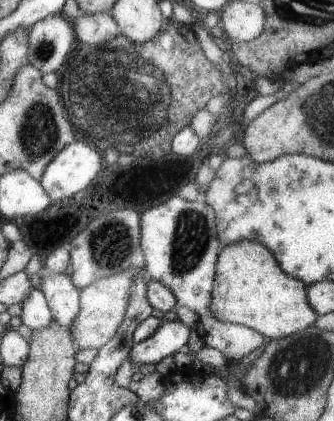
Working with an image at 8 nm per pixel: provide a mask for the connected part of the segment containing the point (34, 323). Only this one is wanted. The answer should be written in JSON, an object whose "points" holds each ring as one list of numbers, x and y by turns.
{"points":[[32,287,28,296,20,303,20,321,30,330,44,330,53,318,42,291]]}

